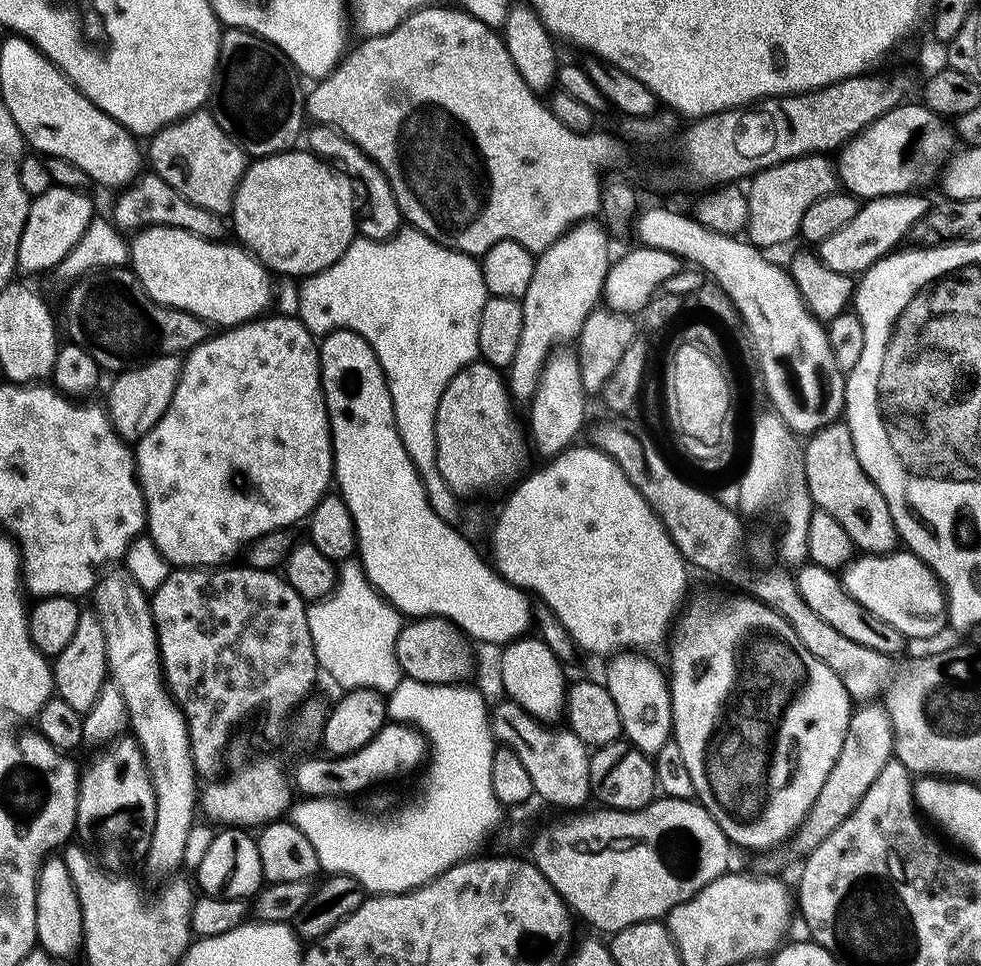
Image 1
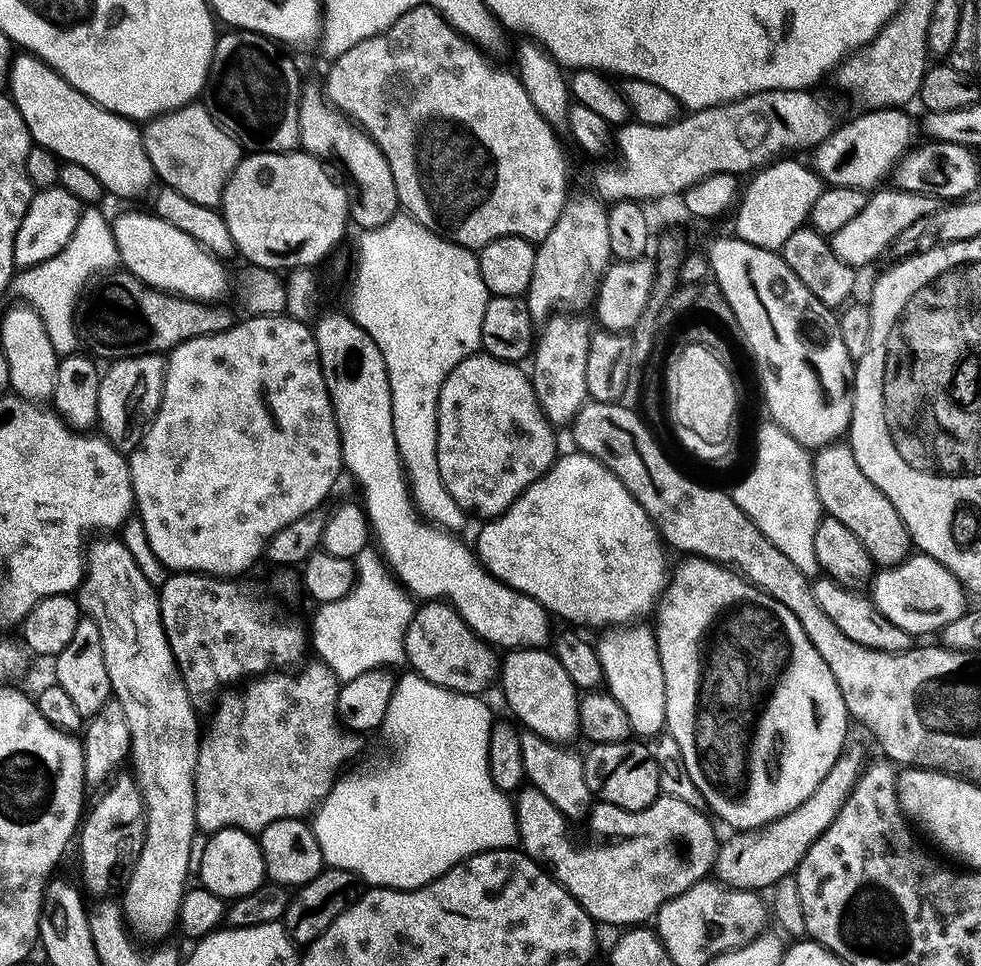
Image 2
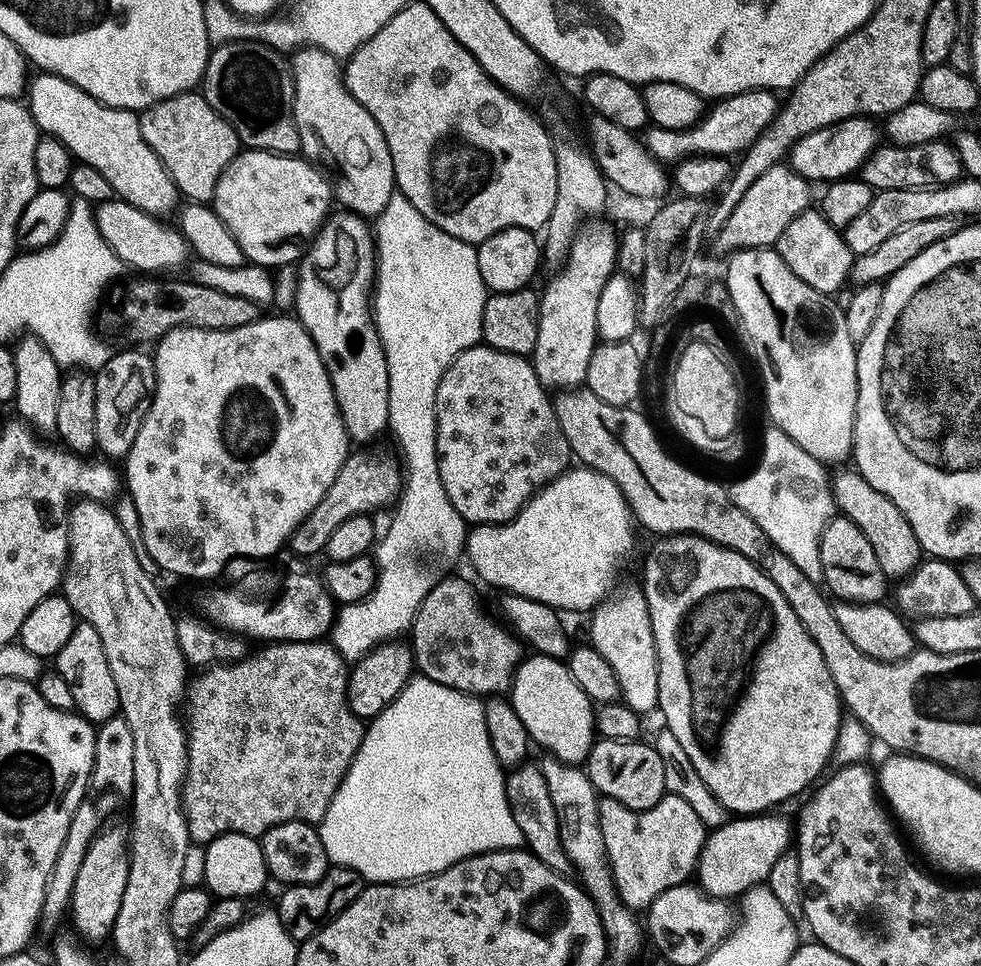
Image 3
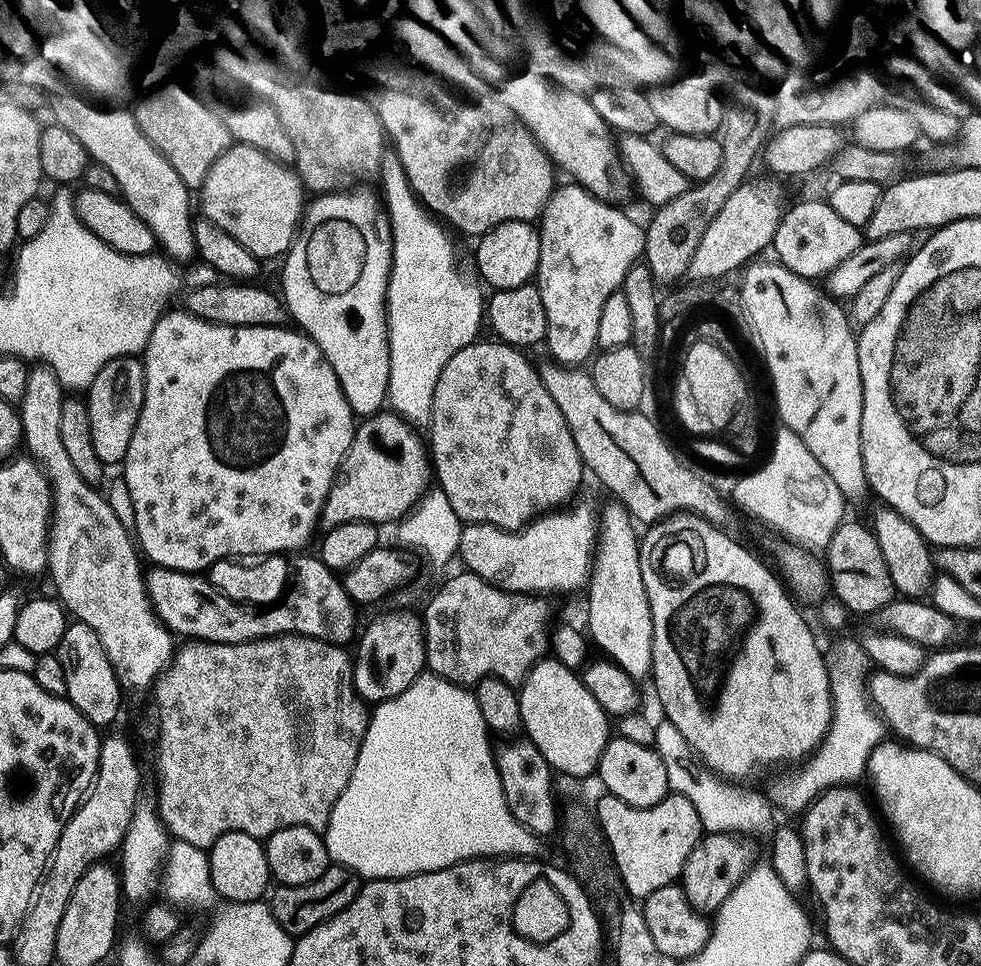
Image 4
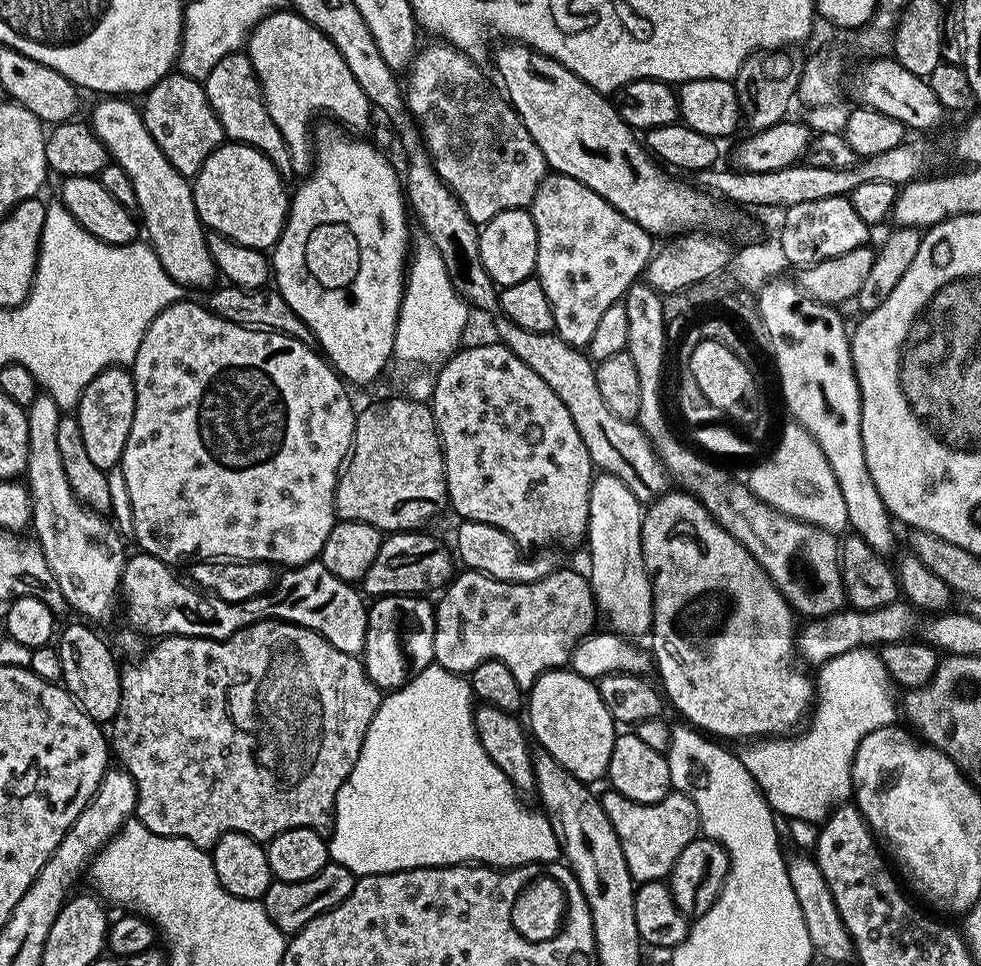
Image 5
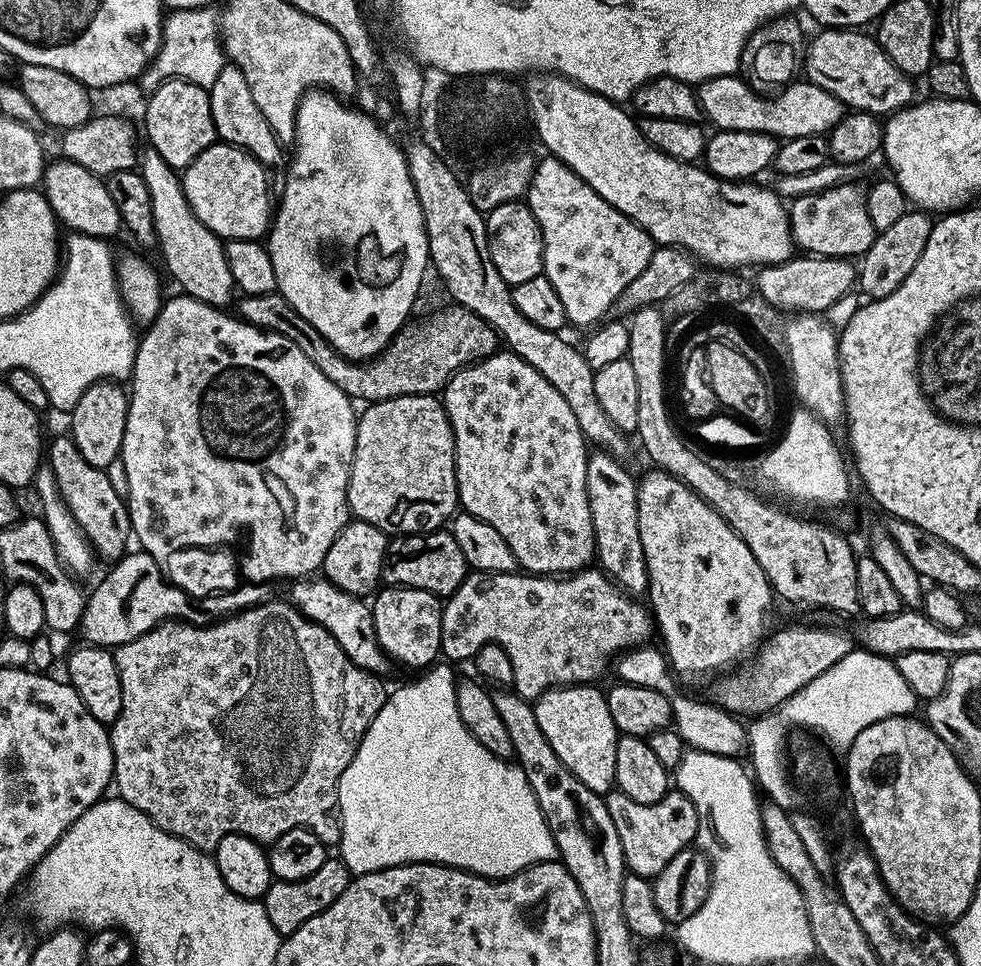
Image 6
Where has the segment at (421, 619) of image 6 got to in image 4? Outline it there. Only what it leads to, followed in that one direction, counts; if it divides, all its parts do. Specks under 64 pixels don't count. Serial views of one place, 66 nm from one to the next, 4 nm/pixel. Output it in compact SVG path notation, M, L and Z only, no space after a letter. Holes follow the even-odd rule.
M396 610L376 617L366 628L355 653L353 661L352 684L356 694L368 704L377 704L383 700L392 700L404 693L426 668L424 628L421 617L416 613Z

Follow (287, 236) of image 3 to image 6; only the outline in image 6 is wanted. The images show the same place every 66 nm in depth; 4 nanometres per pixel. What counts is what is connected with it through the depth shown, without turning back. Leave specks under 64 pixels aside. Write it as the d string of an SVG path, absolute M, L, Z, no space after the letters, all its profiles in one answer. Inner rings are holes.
M217 142L202 150L202 154L198 154L198 158L188 168L183 169L184 193L194 214L221 241L260 240L267 237L274 219L274 196L272 200L272 192L268 189L268 172L260 164L263 163L251 152L235 148L233 144Z

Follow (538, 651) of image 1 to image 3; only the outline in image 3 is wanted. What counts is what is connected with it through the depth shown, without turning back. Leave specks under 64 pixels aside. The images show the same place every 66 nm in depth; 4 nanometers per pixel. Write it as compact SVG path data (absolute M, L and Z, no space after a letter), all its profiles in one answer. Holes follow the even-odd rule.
M528 654L516 667L512 678L510 699L522 726L526 726L529 737L536 740L563 764L583 765L588 759L597 739L596 714L591 698L574 682L567 663L549 656Z

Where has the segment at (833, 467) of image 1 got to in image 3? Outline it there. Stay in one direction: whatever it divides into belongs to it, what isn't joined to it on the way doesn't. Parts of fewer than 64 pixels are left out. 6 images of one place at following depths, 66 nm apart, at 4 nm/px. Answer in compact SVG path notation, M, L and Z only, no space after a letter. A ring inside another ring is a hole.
M855 470L833 475L830 481L839 515L862 530L889 581L899 582L912 573L922 563L922 549L918 534L914 534L914 526L906 522L906 514L902 514L902 510L898 510L898 506L894 506L886 494L874 490L874 486L870 486L870 482L866 482L866 478L862 478Z

